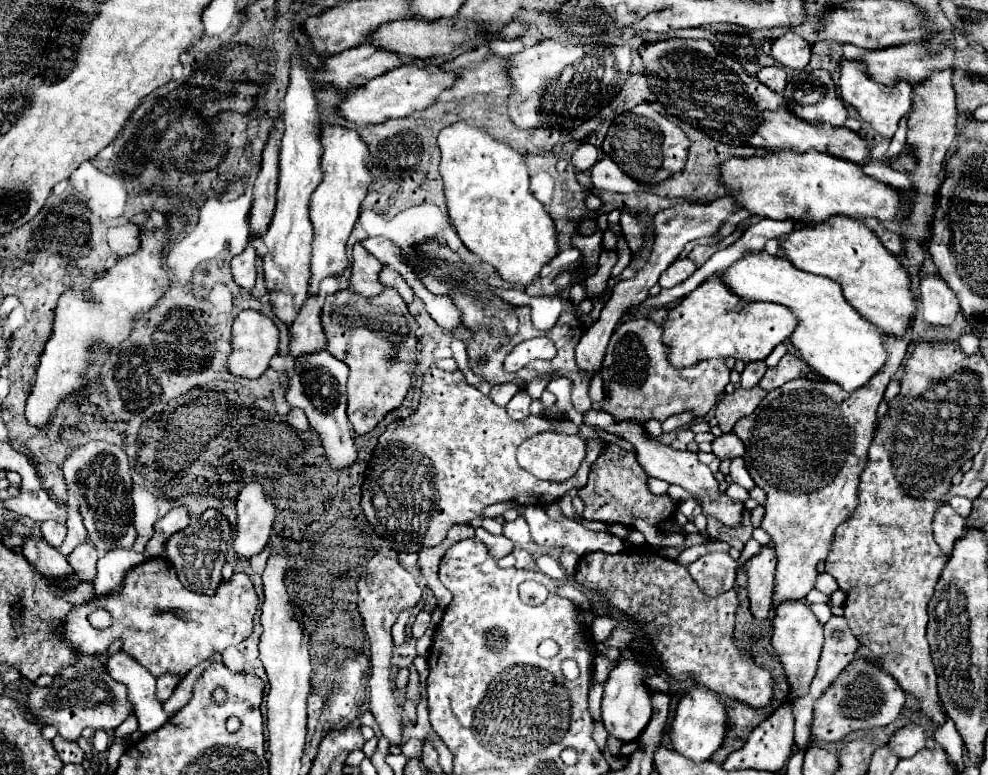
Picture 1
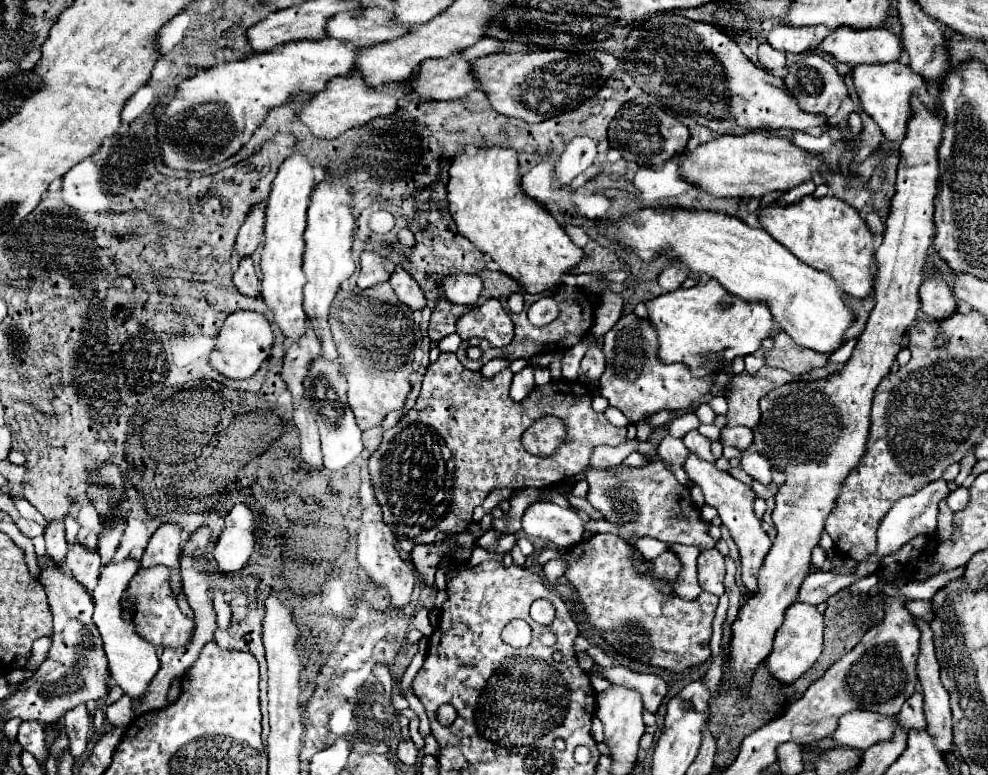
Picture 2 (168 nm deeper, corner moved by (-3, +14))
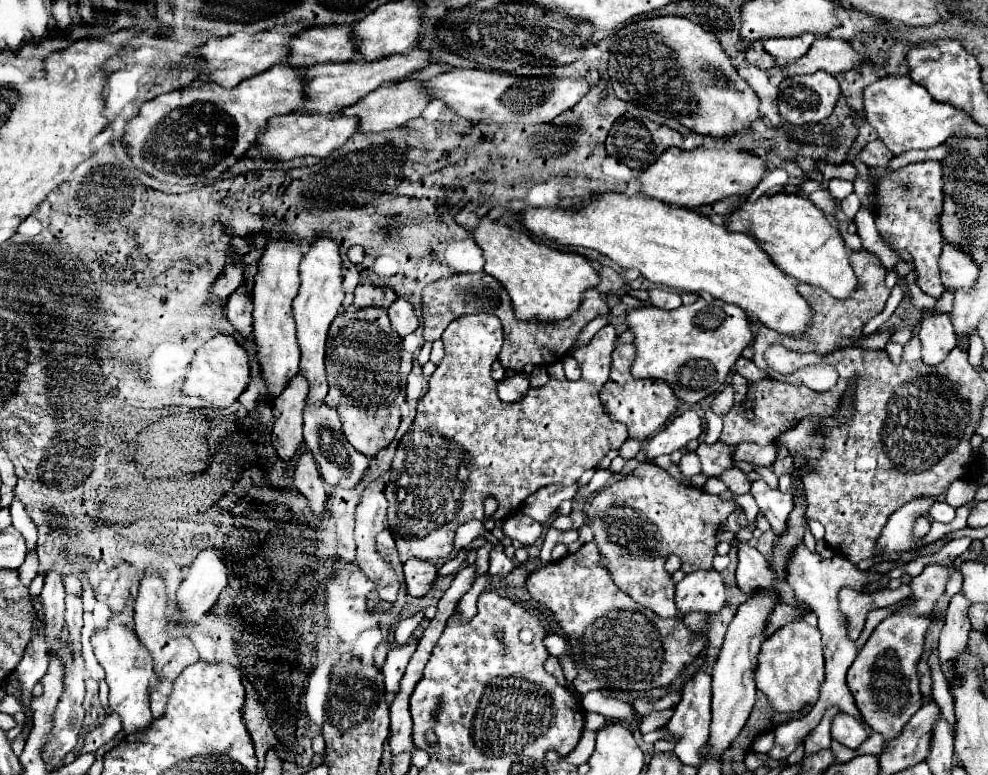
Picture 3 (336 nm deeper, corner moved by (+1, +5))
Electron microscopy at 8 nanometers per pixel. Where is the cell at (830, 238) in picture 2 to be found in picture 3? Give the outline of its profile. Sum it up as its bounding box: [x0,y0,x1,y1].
[726,195,856,299]

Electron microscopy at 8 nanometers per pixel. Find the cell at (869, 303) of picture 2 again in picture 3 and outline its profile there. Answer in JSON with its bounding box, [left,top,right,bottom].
[752,249,888,379]

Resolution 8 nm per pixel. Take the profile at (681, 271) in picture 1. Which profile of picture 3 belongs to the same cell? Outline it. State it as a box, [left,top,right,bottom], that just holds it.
[650,289,682,309]

